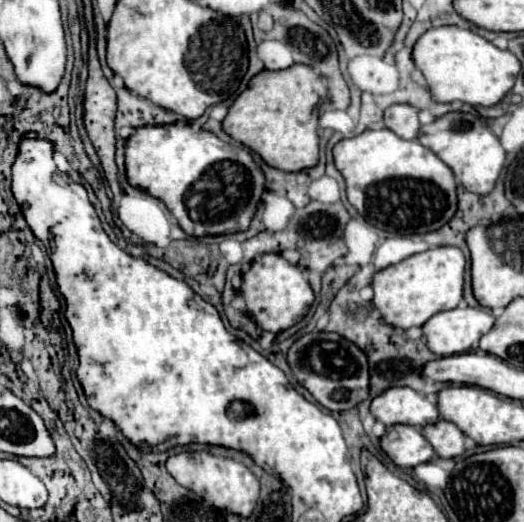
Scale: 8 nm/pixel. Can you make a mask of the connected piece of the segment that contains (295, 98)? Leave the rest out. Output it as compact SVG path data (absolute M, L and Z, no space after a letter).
M295 63L281 71L263 69L257 73L249 87L233 101L227 117L223 119L223 131L253 149L261 159L275 169L303 171L319 161L319 101L327 99L327 87L309 65Z

